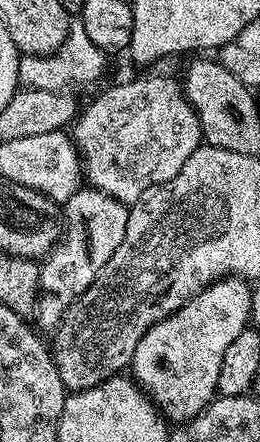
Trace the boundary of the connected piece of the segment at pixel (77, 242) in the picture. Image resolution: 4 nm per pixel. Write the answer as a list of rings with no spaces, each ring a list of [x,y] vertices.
[[[89,186],[80,187],[61,205],[60,216],[64,227],[38,269],[38,303],[32,316],[38,319],[37,327],[43,333],[50,334],[57,329],[68,306],[72,306],[72,302],[76,302],[76,298],[92,286],[104,262],[116,254],[116,246],[120,246],[128,226],[129,213],[127,205]]]

